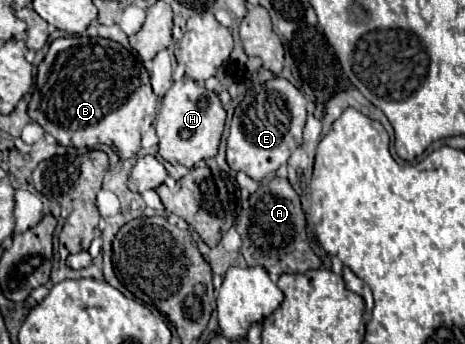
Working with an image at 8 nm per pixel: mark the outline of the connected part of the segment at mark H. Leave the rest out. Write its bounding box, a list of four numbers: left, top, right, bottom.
[156,78,226,168]

